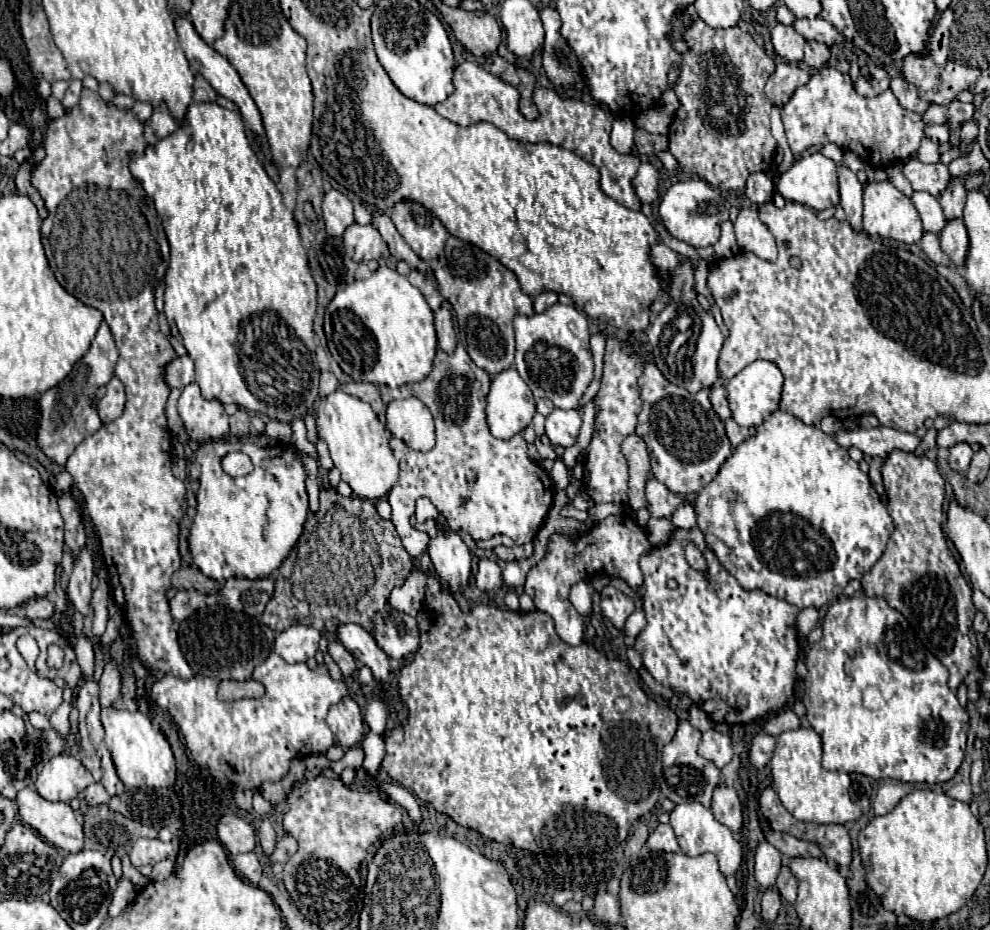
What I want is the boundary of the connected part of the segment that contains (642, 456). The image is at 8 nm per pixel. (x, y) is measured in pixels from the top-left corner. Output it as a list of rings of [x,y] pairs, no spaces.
[[[631,434],[621,442],[621,452],[629,462],[629,504],[631,508],[645,508],[645,482],[649,478],[649,452],[645,442],[637,434]]]

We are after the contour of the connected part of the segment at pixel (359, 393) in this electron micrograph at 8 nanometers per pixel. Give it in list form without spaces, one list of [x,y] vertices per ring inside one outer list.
[[[347,382],[347,384],[341,384],[341,390],[361,398],[363,402],[369,402],[373,406],[373,410],[383,418],[385,404],[383,404],[383,400],[379,396],[379,388],[375,384],[369,384],[369,382]]]

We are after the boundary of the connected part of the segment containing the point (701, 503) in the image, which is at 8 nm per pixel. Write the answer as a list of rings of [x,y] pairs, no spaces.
[[[777,410],[775,414],[771,414],[771,418],[761,424],[757,428],[757,434],[753,438],[749,438],[747,442],[739,444],[733,454],[725,460],[725,464],[721,466],[717,478],[713,482],[709,482],[709,486],[705,486],[697,500],[695,500],[695,514],[697,514],[697,524],[701,528],[701,532],[705,534],[705,540],[709,544],[709,548],[717,554],[719,562],[725,566],[725,570],[729,574],[733,574],[737,578],[737,582],[745,588],[745,590],[753,590],[759,588],[771,596],[779,596],[781,600],[797,606],[797,608],[825,608],[829,602],[837,600],[843,592],[843,588],[849,584],[849,580],[861,580],[865,572],[871,570],[871,566],[881,558],[881,554],[885,552],[887,540],[893,532],[893,520],[885,508],[885,504],[881,502],[879,494],[875,492],[875,488],[869,482],[869,476],[865,472],[861,472],[859,464],[855,460],[849,458],[847,450],[843,450],[839,444],[835,444],[831,440],[831,436],[827,436],[821,428],[817,426],[807,426],[803,424],[799,418]]]

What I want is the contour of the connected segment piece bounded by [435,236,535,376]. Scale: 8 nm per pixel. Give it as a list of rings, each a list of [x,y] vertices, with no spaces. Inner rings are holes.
[[[451,236],[437,262],[435,278],[439,282],[439,292],[451,302],[457,314],[459,342],[469,352],[471,360],[491,376],[509,368],[515,356],[513,318],[517,314],[535,314],[533,300],[521,292],[517,276],[481,248]]]

